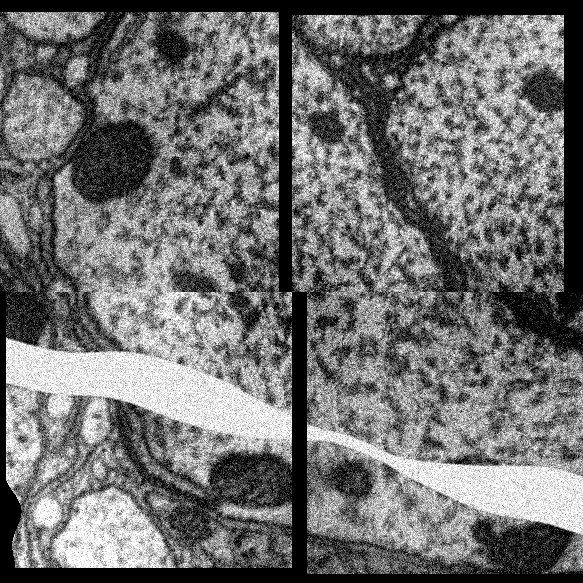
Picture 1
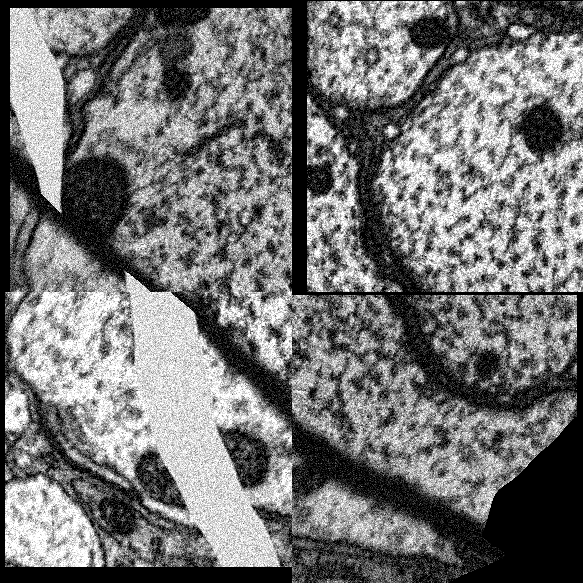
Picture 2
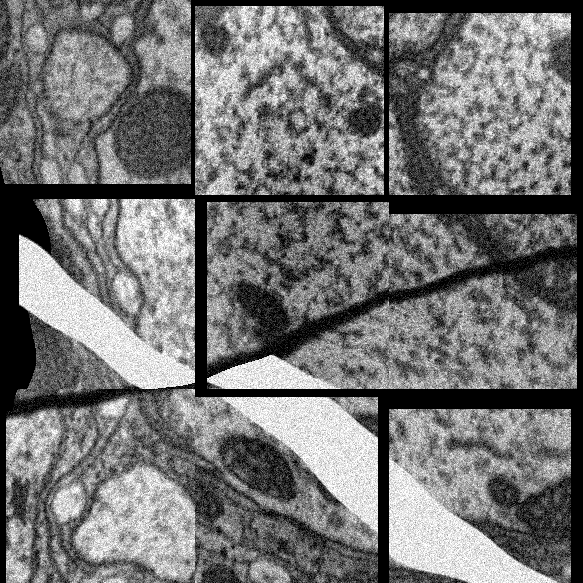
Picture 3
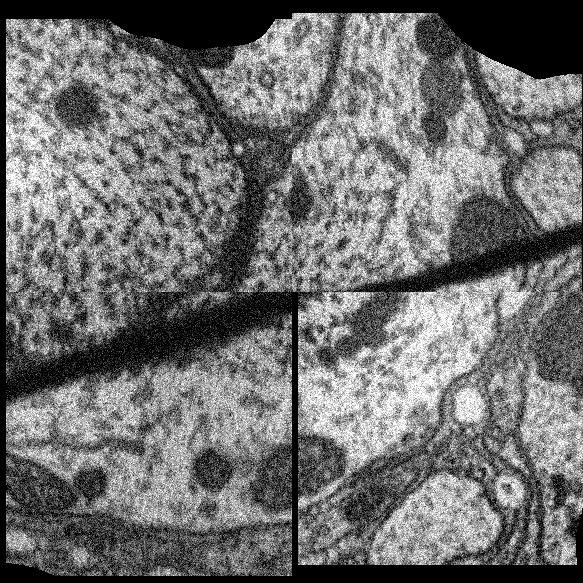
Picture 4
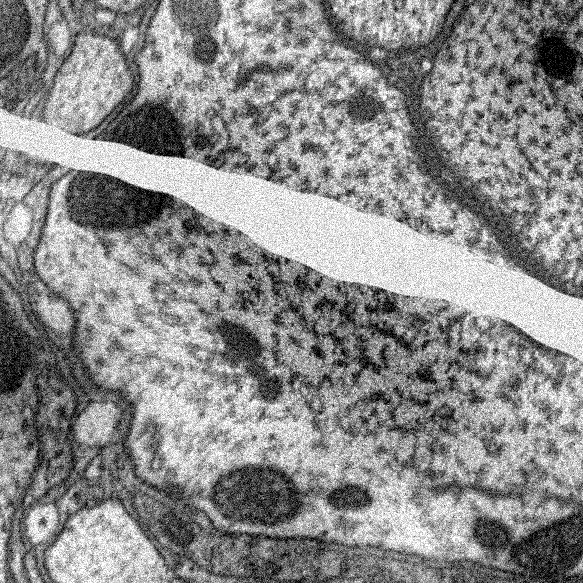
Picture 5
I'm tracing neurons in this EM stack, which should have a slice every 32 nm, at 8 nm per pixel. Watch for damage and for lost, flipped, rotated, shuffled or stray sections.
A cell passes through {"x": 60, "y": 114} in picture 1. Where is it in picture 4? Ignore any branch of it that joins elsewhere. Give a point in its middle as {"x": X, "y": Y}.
{"x": 556, "y": 190}

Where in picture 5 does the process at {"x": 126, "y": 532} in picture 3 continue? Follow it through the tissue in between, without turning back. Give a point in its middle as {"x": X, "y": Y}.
{"x": 101, "y": 550}

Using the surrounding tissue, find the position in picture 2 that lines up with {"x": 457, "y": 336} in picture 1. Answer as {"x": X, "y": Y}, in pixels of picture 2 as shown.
{"x": 370, "y": 405}

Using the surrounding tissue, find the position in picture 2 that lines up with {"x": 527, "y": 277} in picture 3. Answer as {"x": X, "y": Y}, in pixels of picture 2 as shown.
{"x": 447, "y": 377}

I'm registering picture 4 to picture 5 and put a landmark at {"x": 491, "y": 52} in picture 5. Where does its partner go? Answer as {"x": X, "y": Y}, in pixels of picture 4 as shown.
{"x": 155, "y": 118}

